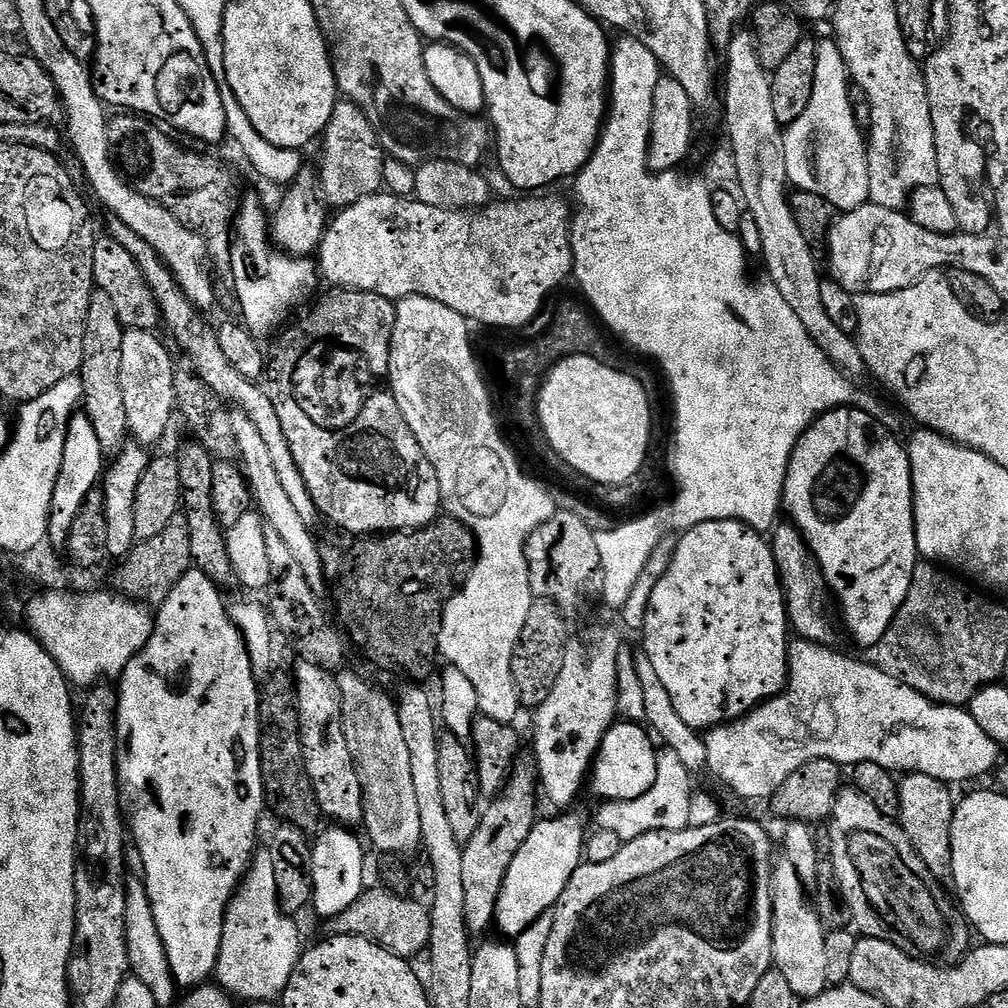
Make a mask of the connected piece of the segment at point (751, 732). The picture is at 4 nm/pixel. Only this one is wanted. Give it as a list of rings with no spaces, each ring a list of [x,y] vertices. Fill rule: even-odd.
[[[793,639],[788,646],[788,683],[784,691],[771,696],[739,720],[703,733],[707,771],[713,772],[742,799],[767,801],[794,770],[815,760],[829,760],[841,766],[878,762],[878,766],[893,774],[917,772],[938,778],[949,786],[976,780],[1001,763],[1000,745],[974,722],[967,707],[936,704],[898,678],[890,678],[890,674],[877,668],[875,663],[863,664],[834,651],[833,647],[815,644],[812,640]]]

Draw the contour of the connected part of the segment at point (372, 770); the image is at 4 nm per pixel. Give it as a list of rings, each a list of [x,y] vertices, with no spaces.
[[[341,671],[338,676],[342,690],[342,730],[346,746],[350,746],[350,758],[354,758],[358,782],[362,782],[362,828],[368,831],[367,843],[372,843],[377,853],[408,858],[411,852],[421,851],[422,821],[418,815],[418,801],[410,775],[410,754],[402,725],[398,722],[398,710],[391,695],[388,697],[358,673],[348,671]]]

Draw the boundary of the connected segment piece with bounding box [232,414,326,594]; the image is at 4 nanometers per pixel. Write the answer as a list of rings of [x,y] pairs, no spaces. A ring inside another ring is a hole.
[[[243,414],[233,415],[232,425],[236,439],[236,452],[244,459],[242,471],[248,482],[248,487],[252,490],[255,507],[264,517],[265,525],[275,530],[282,538],[282,542],[286,542],[291,556],[298,562],[298,566],[302,566],[302,571],[305,572],[313,590],[318,594],[323,593],[326,577],[321,545],[316,545],[316,540],[312,537],[313,529],[306,522],[302,522],[302,517],[298,515],[298,509],[290,503],[290,497],[286,495],[286,490],[278,479],[277,472],[274,471],[274,461],[270,458],[262,434],[258,434],[254,422],[250,422],[250,418]]]

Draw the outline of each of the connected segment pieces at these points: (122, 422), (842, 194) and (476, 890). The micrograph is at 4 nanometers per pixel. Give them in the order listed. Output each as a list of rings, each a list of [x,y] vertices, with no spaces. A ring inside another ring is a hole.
[[[92,293],[90,310],[86,314],[86,334],[82,342],[82,366],[78,373],[84,398],[82,406],[98,433],[105,457],[115,457],[129,439],[126,402],[122,399],[122,338],[126,329],[110,302],[110,294]]]
[[[835,39],[816,40],[818,66],[814,69],[814,94],[798,122],[787,125],[784,132],[786,174],[793,189],[818,194],[833,206],[869,203],[870,170],[865,133],[854,122],[850,110],[848,67]]]
[[[517,759],[512,766],[504,788],[500,795],[491,801],[487,809],[483,809],[478,830],[474,830],[474,838],[462,845],[462,883],[466,926],[469,933],[484,932],[493,927],[498,906],[498,894],[502,894],[502,886],[506,882],[506,874],[510,870],[510,862],[514,862],[514,854],[522,850],[522,842],[530,838],[530,830],[536,825],[536,792],[538,796],[538,771],[535,759]]]

